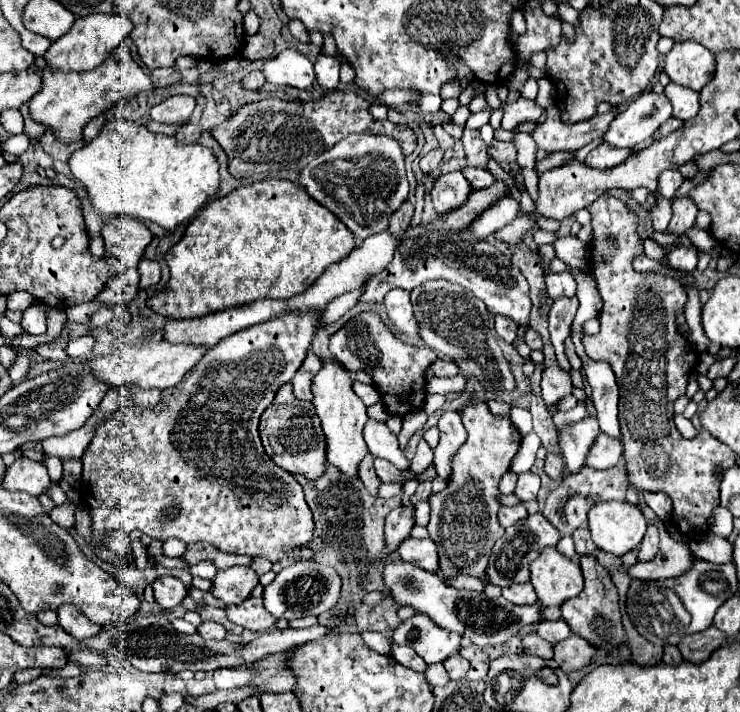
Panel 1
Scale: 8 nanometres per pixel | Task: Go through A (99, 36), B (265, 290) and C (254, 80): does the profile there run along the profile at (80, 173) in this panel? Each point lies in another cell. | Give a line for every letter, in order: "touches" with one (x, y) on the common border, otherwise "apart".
A: apart
B: touches (200, 209)
C: apart

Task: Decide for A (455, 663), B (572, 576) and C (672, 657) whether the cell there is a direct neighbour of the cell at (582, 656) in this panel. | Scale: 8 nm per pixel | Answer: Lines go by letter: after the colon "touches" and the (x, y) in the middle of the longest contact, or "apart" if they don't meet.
A: apart
B: apart
C: apart

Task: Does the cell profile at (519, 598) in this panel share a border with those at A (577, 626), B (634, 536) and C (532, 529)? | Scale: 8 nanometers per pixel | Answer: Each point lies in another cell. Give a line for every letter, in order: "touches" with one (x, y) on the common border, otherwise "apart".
A: apart
B: apart
C: touches (516, 582)

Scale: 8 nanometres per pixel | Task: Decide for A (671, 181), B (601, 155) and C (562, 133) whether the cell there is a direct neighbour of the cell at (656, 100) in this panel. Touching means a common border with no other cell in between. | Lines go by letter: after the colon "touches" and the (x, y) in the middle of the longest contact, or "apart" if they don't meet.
A: apart
B: touches (615, 146)
C: touches (611, 123)

